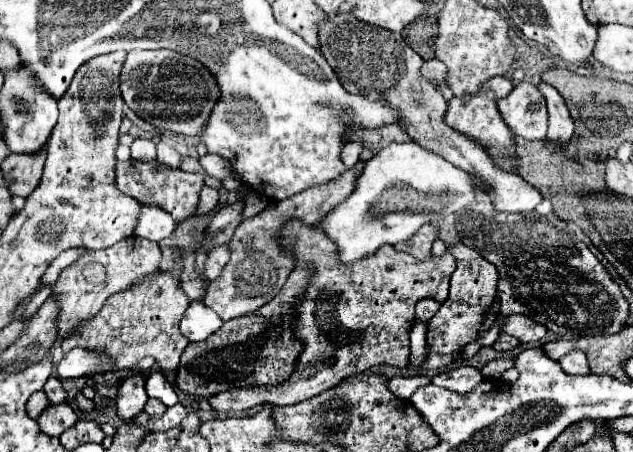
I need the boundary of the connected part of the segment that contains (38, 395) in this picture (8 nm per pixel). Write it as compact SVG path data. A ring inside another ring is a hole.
M41 390L41 392L35 392L35 394L29 398L29 402L27 402L27 412L31 414L31 418L37 418L47 406L49 406L49 398L47 398L47 394L43 394L43 390Z

